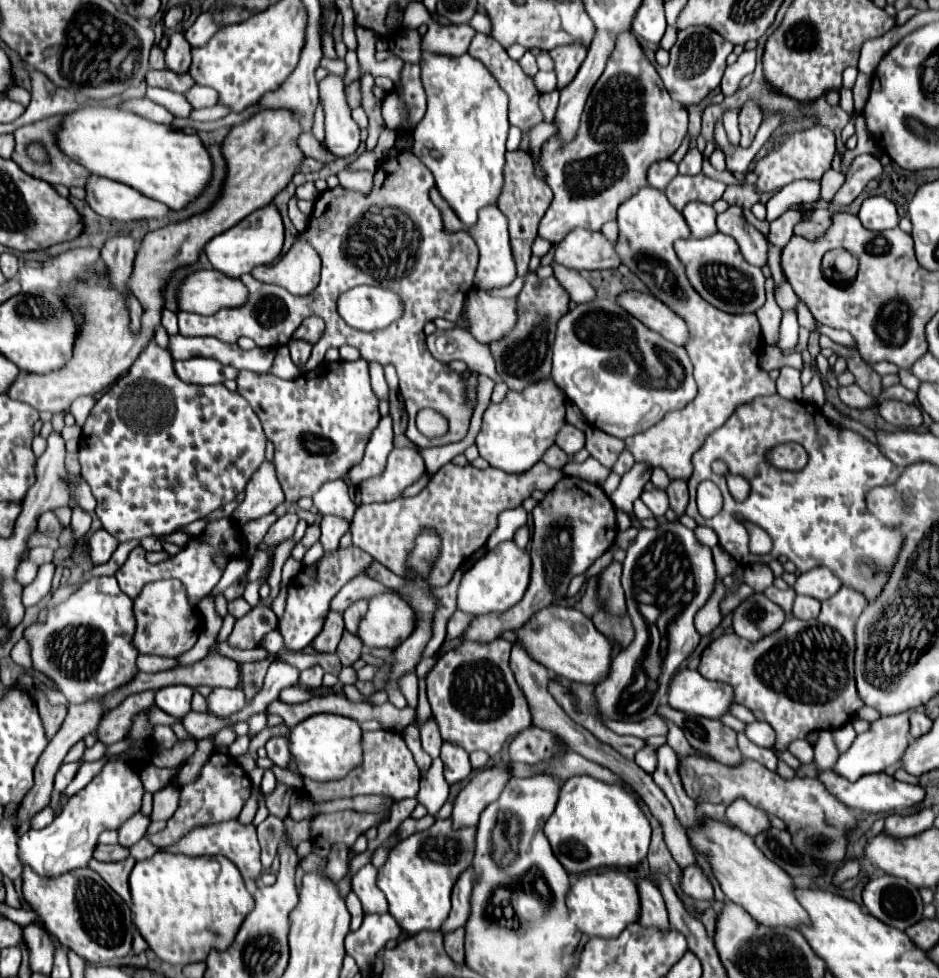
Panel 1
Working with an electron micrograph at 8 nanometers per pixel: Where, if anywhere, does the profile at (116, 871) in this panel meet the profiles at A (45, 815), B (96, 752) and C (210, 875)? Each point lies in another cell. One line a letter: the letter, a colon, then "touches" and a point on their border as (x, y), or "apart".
A: apart
B: apart
C: touches (129, 885)

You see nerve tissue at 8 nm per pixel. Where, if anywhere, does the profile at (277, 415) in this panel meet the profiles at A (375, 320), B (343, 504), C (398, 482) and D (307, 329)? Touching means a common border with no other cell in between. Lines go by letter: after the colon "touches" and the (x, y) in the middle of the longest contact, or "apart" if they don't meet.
A: apart
B: touches (323, 485)
C: apart
D: apart

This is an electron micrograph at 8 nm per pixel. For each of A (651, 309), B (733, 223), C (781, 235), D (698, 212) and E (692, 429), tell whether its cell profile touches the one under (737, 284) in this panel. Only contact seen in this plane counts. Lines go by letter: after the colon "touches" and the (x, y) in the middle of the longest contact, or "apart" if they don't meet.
A: apart
B: touches (739, 249)
C: apart
D: touches (705, 237)
E: touches (695, 287)

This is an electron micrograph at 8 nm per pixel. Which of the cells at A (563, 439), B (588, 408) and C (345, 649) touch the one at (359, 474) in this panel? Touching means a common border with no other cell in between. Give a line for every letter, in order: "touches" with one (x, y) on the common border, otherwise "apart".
A: apart
B: apart
C: apart

